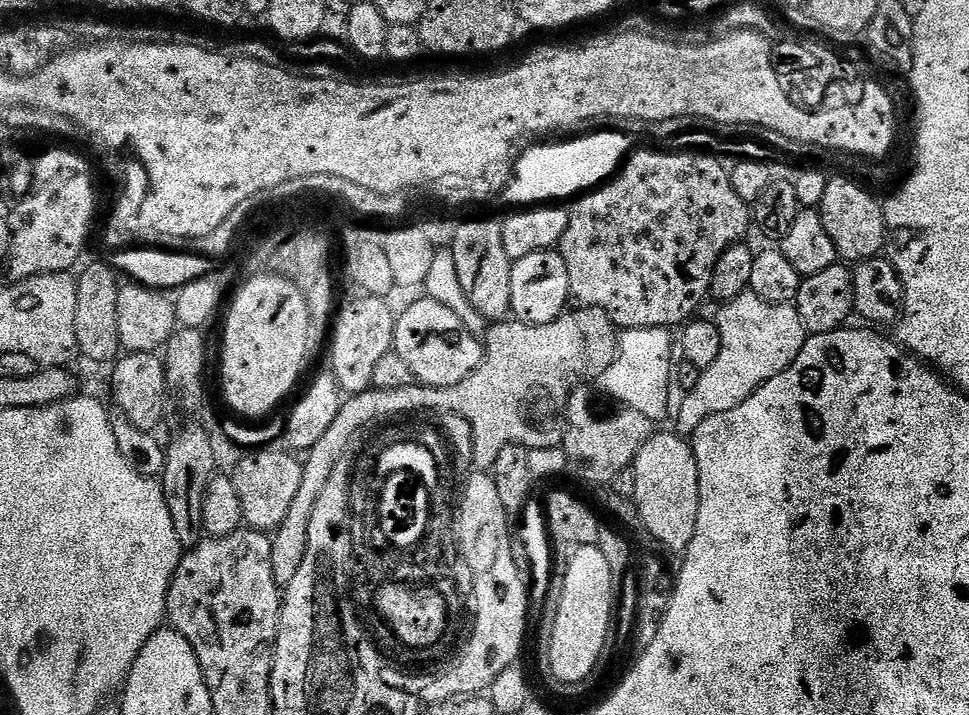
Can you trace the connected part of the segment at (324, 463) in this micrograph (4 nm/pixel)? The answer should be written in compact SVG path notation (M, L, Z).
M583 306L565 311L563 316L554 322L545 324L524 324L515 318L505 319L491 325L488 340L483 341L484 357L478 367L469 376L462 378L449 388L425 388L413 382L405 388L378 390L371 387L366 392L357 392L349 395L343 401L330 426L326 426L326 434L313 439L312 449L308 457L303 457L302 486L298 486L298 494L294 497L286 518L272 536L272 561L274 562L274 578L276 583L287 586L294 582L294 574L302 567L302 558L306 558L306 542L310 542L310 514L314 514L314 506L322 494L326 482L330 482L330 474L334 474L334 466L338 461L345 459L350 448L350 434L354 430L362 429L361 424L375 415L385 413L399 416L406 412L416 412L419 408L437 408L437 413L456 412L468 420L473 428L473 465L480 470L492 470L502 450L509 446L523 446L530 448L558 448L564 442L566 427L566 413L568 399L574 389L581 383L583 376L599 374L604 368L611 366L617 352L618 329L606 313L600 308L586 308Z

